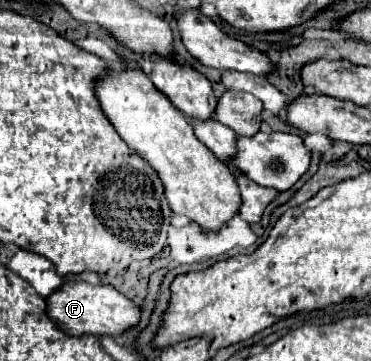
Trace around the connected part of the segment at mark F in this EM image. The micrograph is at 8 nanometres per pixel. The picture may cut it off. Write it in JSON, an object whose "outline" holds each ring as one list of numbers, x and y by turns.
{"outline":[[66,281,64,287,60,287,54,295,48,297,48,313,52,321,58,325,58,329,74,337,80,335,120,337,122,333,134,329,140,323,140,307,134,301,130,301,110,285,90,285,86,281,78,283]]}

